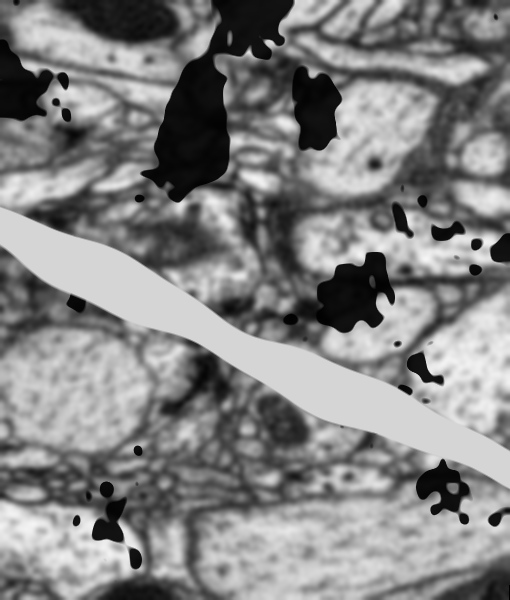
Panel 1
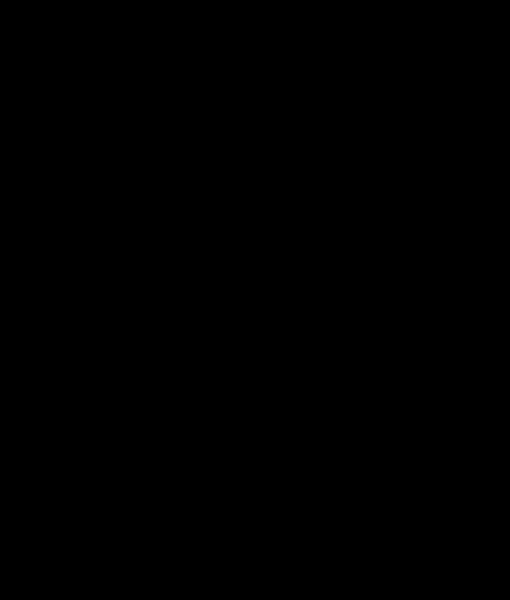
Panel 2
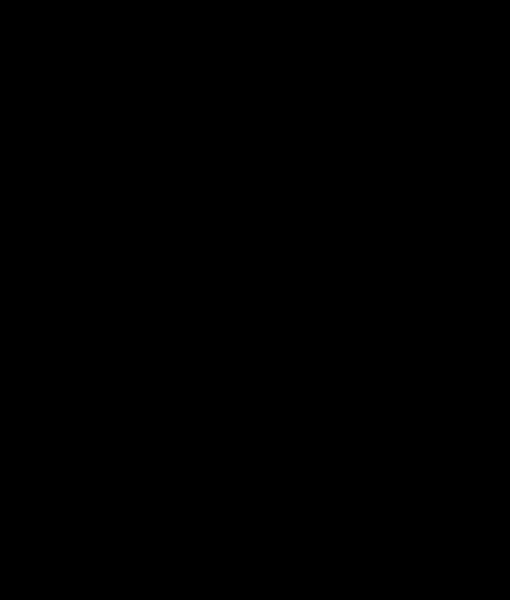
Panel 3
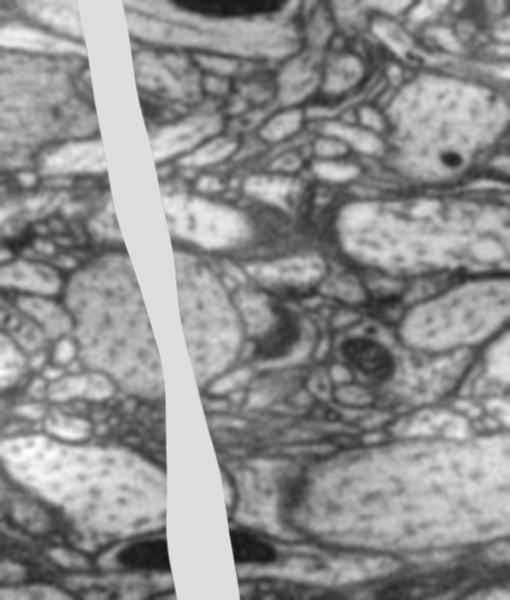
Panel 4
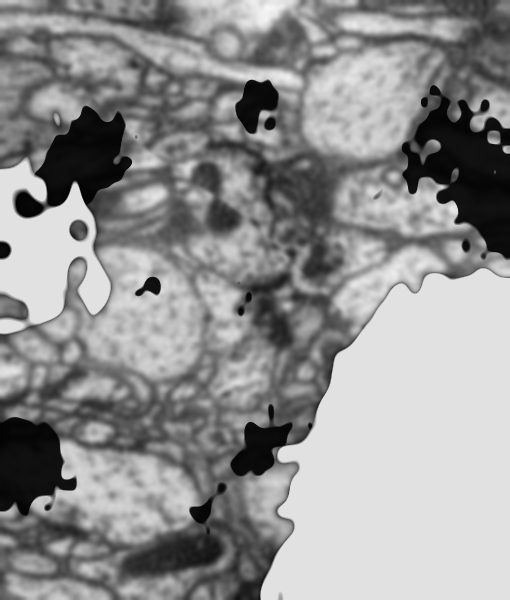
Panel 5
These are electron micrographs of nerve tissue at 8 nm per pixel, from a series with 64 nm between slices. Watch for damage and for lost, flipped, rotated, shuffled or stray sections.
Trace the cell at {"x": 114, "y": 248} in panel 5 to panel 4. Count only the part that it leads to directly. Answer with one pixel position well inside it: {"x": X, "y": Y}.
{"x": 135, "y": 320}

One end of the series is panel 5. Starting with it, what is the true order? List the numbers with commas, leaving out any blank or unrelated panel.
5, 1, 4

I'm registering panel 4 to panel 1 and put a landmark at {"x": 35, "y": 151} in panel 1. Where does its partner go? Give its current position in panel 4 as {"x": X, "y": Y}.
{"x": 74, "y": 125}

